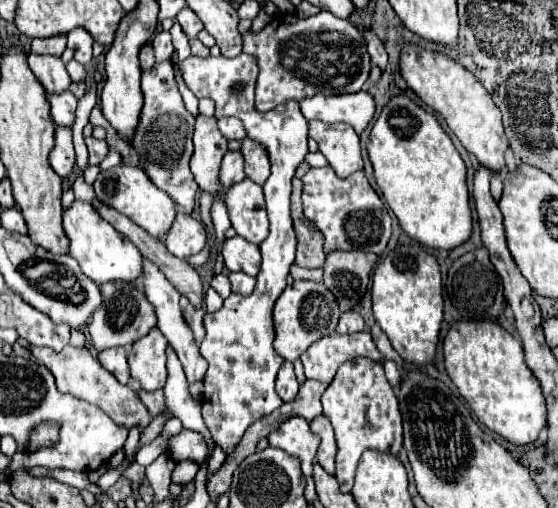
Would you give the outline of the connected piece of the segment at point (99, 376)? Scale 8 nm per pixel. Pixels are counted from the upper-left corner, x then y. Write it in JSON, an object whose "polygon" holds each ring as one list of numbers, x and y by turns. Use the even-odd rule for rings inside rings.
{"polygon":[[29,345,29,351,33,353,33,357,43,361,43,365,53,373,57,389,61,393,71,393,83,401,103,407,103,411,107,411,107,415,113,417,115,423,125,425,127,429,131,429,133,425,139,425,139,429,145,429,147,421,151,421,147,409,143,409,143,403,135,397,135,391,131,391,127,385,119,385,119,381,115,381,115,377,111,377,111,373,107,373,101,367,101,363,91,357,87,347,67,345,63,351,55,353,53,349,47,349,47,347]]}

